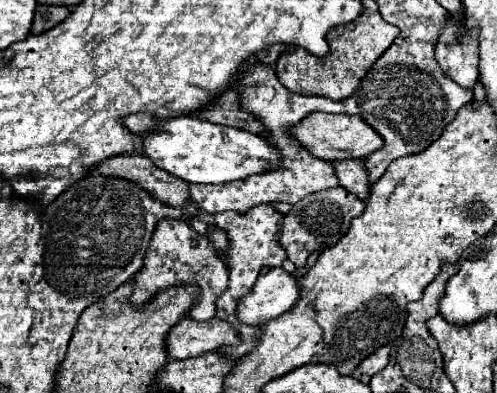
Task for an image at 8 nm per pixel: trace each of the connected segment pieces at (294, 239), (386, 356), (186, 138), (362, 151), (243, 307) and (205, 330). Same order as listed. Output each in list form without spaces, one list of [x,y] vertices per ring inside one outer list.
[[[344,187],[324,189],[294,203],[292,211],[284,215],[284,225],[282,225],[282,235],[280,235],[280,243],[286,249],[288,259],[296,263],[296,267],[304,267],[308,255],[314,249],[324,249],[328,245],[334,245],[348,231],[350,221],[364,211],[364,207],[366,207],[364,201],[348,193]]]
[[[392,343],[390,345],[384,345],[380,347],[376,353],[372,353],[370,357],[366,357],[360,367],[358,367],[358,373],[366,373],[366,375],[376,375],[380,373],[388,363],[390,363],[390,351],[392,351]]]
[[[148,115],[126,117],[124,125],[134,133],[142,133],[144,155],[148,155],[154,165],[188,183],[230,183],[256,173],[280,169],[280,151],[262,135],[254,135],[244,129],[222,127],[198,117],[176,117],[164,121],[160,125],[160,133],[154,133],[152,119]]]
[[[310,113],[294,129],[292,135],[312,151],[312,155],[326,161],[342,159],[366,159],[370,153],[384,147],[384,139],[370,127],[362,117],[356,115],[332,115],[332,113]]]
[[[272,267],[266,275],[260,275],[258,281],[252,287],[252,293],[240,299],[240,309],[238,309],[238,317],[242,323],[248,325],[262,325],[270,319],[280,317],[282,313],[290,311],[296,301],[300,299],[300,279],[294,277],[292,273],[284,271],[282,267]]]
[[[184,317],[172,327],[166,339],[168,357],[172,359],[200,357],[202,353],[220,349],[220,345],[240,345],[240,339],[228,321],[218,321],[218,317],[208,321]]]

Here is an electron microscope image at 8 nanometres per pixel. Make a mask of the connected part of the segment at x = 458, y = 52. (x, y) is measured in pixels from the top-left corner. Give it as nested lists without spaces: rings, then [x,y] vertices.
[[[454,19],[448,21],[446,29],[438,37],[436,45],[436,61],[444,75],[448,75],[452,81],[462,85],[468,91],[474,91],[480,71],[478,71],[478,43],[476,43],[476,31],[466,33],[458,39],[456,37],[456,25]]]

